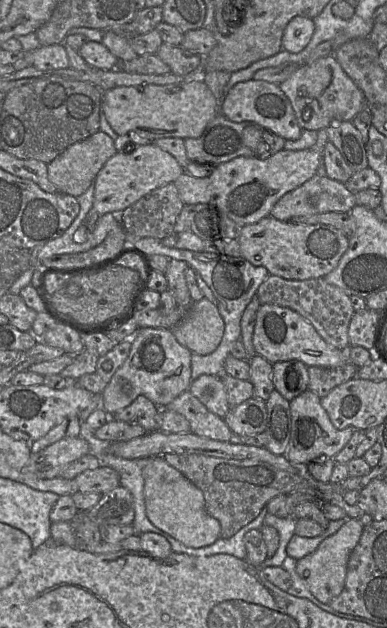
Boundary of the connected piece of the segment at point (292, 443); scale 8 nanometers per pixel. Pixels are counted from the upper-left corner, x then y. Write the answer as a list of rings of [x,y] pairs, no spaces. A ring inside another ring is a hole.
[[[307,389],[290,402],[291,431],[288,448],[283,455],[295,467],[306,467],[307,464],[321,455],[335,457],[358,430],[354,426],[337,429],[327,411],[321,404],[321,397]]]

